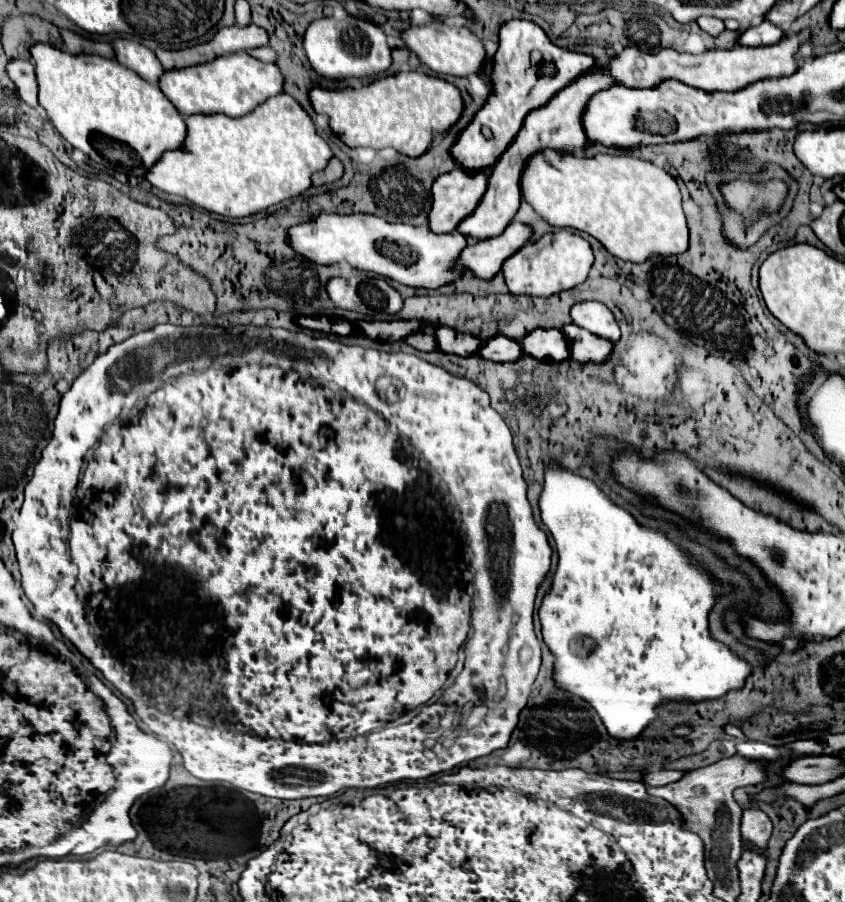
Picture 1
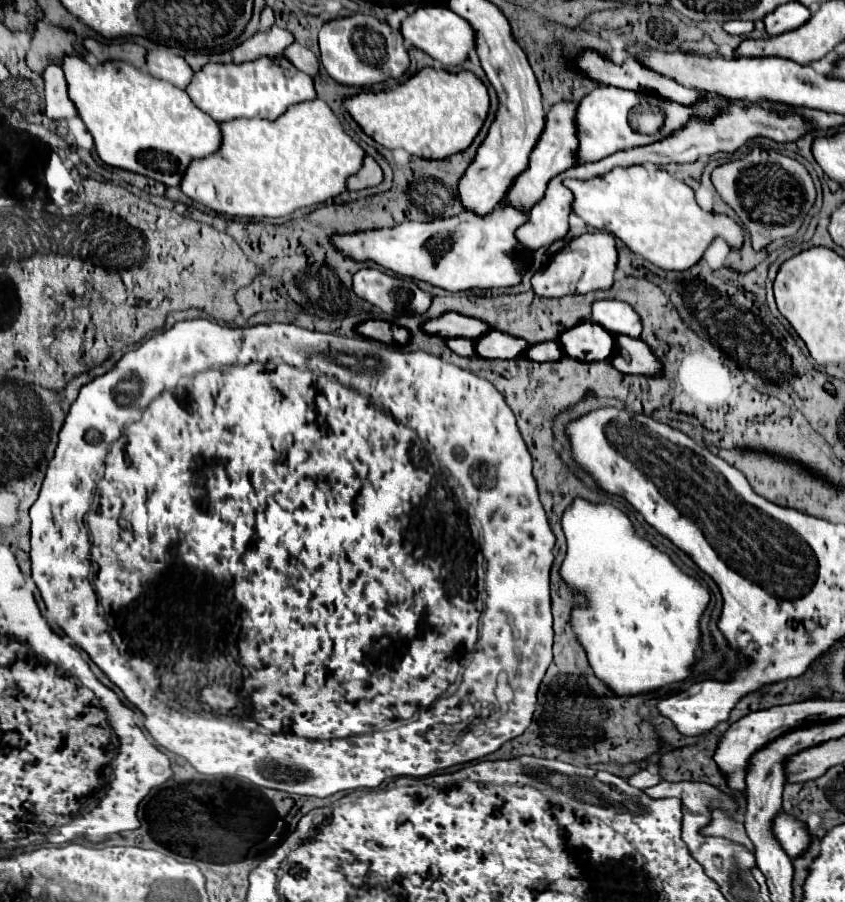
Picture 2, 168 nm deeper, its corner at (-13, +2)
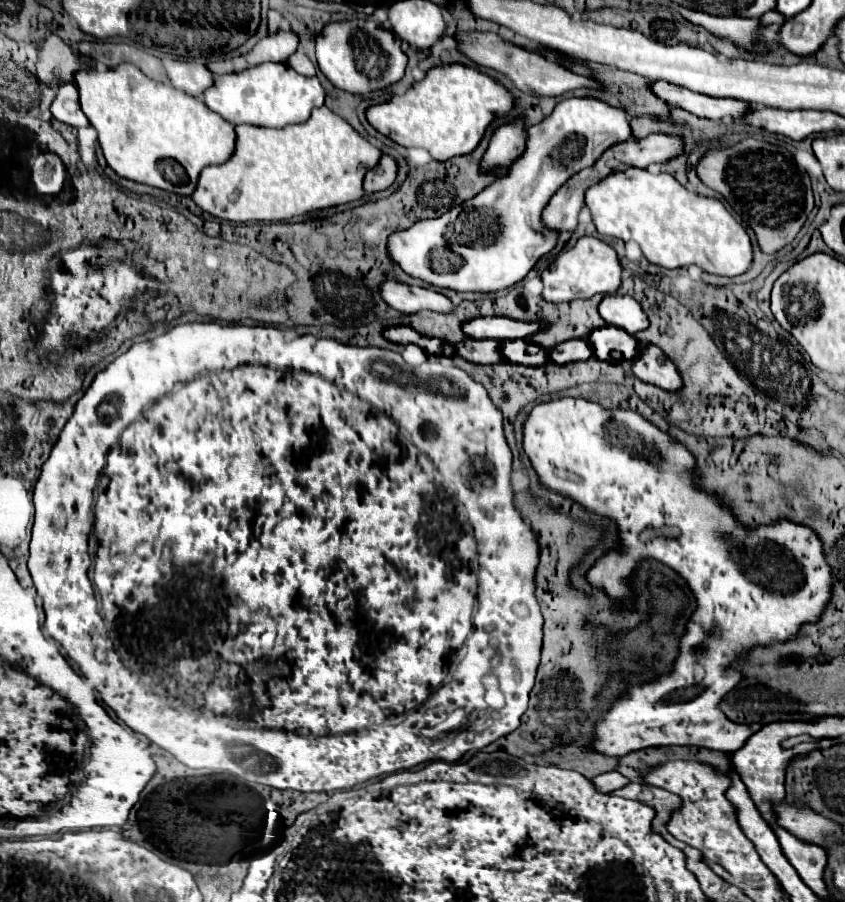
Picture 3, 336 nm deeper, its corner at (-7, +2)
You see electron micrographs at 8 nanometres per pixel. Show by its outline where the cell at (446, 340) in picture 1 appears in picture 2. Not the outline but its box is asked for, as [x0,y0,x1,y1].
[475,330,531,360]

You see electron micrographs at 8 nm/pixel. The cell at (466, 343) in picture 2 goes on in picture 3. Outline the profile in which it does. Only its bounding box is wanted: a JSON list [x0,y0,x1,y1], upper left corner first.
[455,338,503,364]

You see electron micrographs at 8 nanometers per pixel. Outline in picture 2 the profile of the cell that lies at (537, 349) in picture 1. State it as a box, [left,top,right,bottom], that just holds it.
[559,322,615,362]

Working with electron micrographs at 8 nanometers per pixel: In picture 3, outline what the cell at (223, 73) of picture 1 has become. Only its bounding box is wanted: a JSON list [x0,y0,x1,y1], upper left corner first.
[201,64,325,128]

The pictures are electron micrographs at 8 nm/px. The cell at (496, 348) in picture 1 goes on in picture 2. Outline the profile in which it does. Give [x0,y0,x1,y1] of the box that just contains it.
[527,342,565,362]

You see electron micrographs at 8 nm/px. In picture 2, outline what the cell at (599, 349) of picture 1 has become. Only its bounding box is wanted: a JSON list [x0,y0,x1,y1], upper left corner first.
[611,336,663,376]

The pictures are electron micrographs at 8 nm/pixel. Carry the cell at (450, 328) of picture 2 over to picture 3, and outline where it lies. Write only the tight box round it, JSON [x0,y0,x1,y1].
[463,316,543,340]

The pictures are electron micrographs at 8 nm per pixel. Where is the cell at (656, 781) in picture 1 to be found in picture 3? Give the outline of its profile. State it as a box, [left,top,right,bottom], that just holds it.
[593,772,631,792]

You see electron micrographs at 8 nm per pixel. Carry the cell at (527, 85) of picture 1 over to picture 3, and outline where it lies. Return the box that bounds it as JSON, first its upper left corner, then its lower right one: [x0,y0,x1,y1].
[651,80,749,120]

